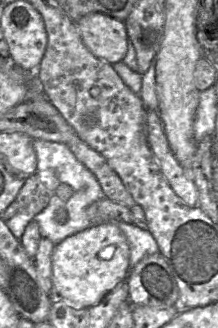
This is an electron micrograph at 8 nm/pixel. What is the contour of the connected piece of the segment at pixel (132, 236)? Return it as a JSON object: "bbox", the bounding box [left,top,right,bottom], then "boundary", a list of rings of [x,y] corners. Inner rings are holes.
{"bbox":[114,221,159,272],"boundary":[[[114,221],[127,239],[130,248],[129,272],[145,256],[159,252],[156,240],[149,230],[132,223]]]}

